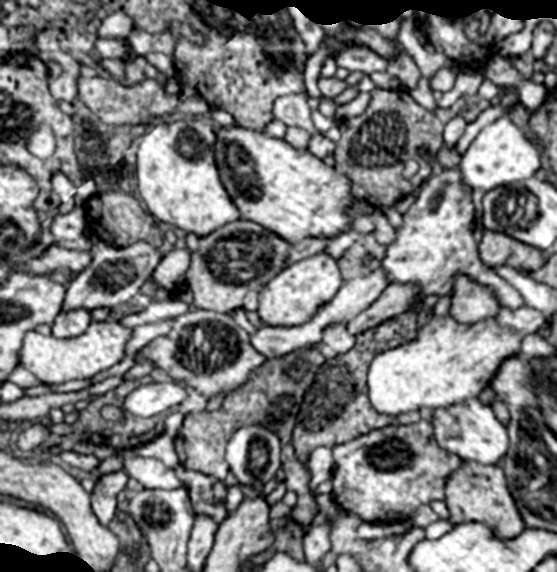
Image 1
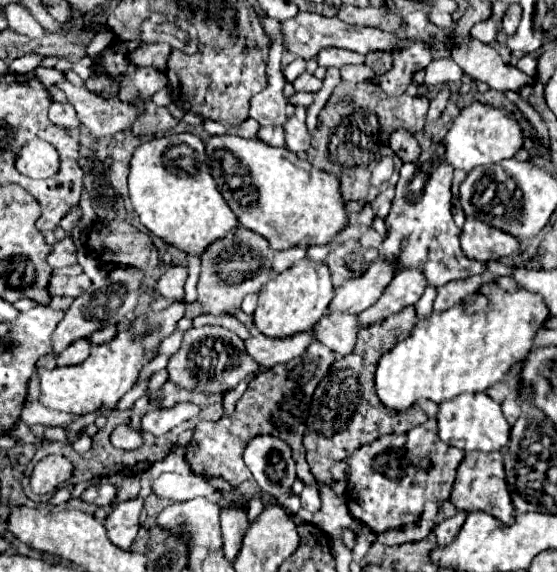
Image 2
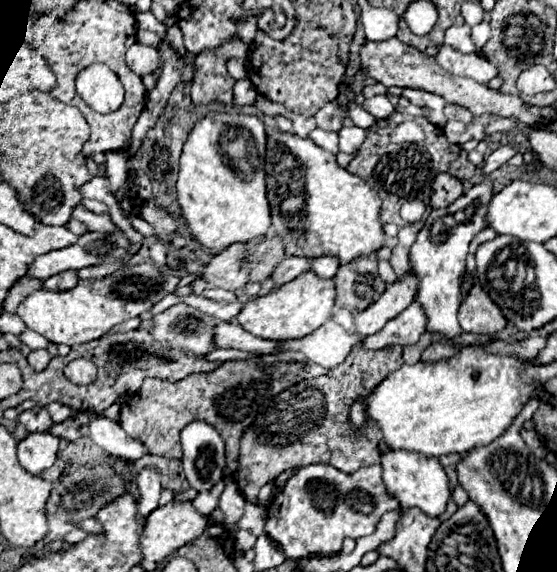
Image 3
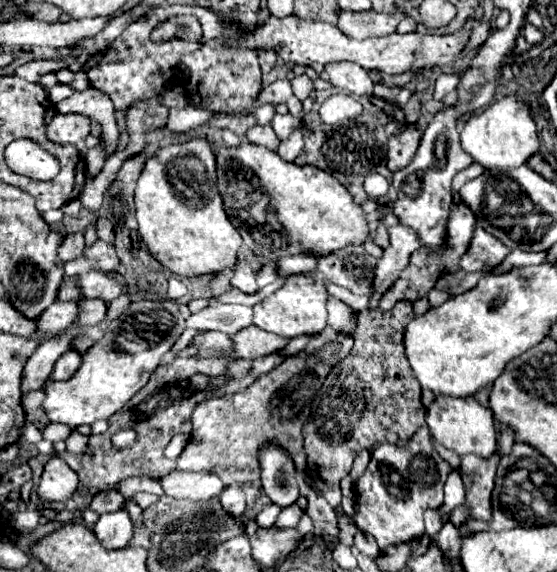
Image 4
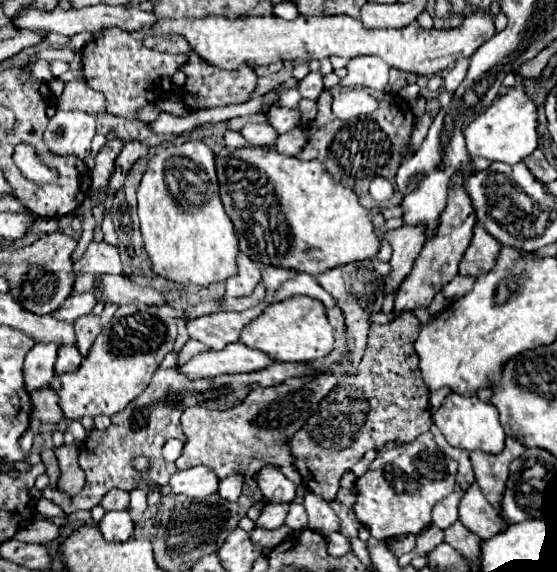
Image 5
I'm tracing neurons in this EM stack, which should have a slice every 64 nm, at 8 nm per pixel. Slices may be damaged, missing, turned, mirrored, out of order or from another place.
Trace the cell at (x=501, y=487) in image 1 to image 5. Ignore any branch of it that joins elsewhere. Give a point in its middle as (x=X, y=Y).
(x=492, y=471)

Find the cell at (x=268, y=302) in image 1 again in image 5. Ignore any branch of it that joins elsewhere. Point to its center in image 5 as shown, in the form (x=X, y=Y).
(x=296, y=333)

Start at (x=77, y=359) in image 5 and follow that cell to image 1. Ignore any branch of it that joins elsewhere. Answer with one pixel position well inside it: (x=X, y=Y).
(x=68, y=325)

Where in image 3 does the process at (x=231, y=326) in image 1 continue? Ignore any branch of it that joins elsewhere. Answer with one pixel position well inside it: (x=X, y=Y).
(x=179, y=325)

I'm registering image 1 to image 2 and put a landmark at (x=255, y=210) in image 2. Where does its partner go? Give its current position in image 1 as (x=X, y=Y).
(x=263, y=210)

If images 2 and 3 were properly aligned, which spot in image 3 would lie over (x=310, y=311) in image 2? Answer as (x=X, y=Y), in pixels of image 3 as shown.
(x=306, y=318)

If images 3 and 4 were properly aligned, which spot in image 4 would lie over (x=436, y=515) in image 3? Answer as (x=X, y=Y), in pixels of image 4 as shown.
(x=490, y=457)

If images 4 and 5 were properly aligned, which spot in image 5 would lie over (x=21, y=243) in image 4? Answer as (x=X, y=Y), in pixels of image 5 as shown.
(x=30, y=247)

